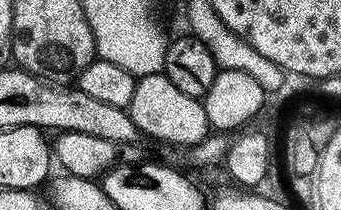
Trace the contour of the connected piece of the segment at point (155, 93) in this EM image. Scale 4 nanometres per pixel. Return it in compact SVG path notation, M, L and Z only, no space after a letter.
M163 73L158 75L141 75L136 80L136 88L134 89L134 97L127 107L130 117L134 121L134 125L138 125L141 136L157 139L160 143L173 143L179 149L187 149L196 143L201 143L207 135L210 134L208 118L206 117L206 109L201 100L190 97L190 93L182 93L182 89L178 89L178 85L174 85L174 81L170 81Z

